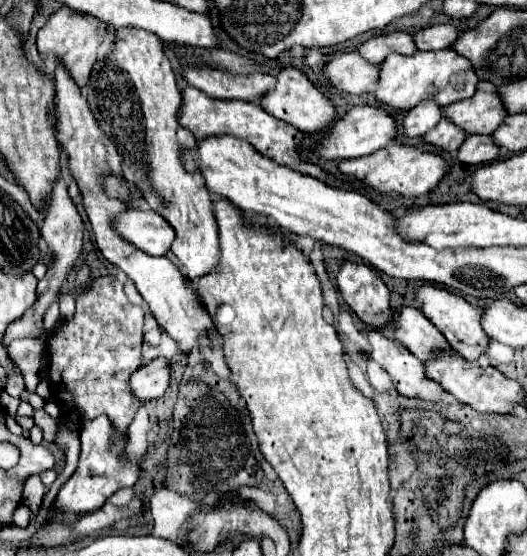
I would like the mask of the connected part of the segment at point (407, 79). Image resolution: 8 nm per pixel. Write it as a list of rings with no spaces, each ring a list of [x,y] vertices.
[[[450,49],[430,51],[430,53],[416,51],[410,57],[390,53],[386,55],[386,59],[378,69],[378,85],[376,85],[374,97],[378,103],[392,107],[396,113],[406,113],[424,99],[432,99],[440,107],[446,107],[460,99],[468,99],[476,93],[476,83],[478,83],[478,77],[474,75],[470,61],[458,55],[456,51],[450,51]]]

